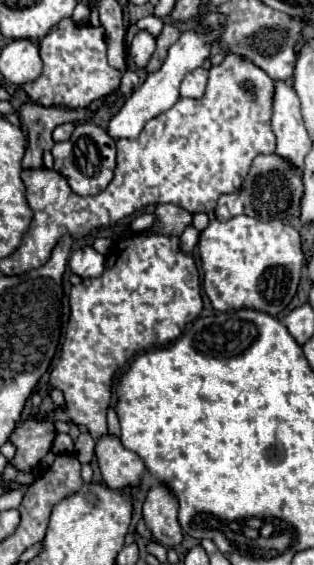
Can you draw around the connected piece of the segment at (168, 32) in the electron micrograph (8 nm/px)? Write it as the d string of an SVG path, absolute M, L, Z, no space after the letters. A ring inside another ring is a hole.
M164 24L164 30L162 30L162 34L158 36L158 46L156 46L156 52L154 52L154 56L152 56L152 60L150 60L150 64L146 66L146 70L148 70L148 74L152 74L152 72L156 72L160 66L162 66L162 62L166 60L166 54L168 54L168 48L178 40L178 36L180 36L180 32L178 32L178 28L174 26L174 24Z

